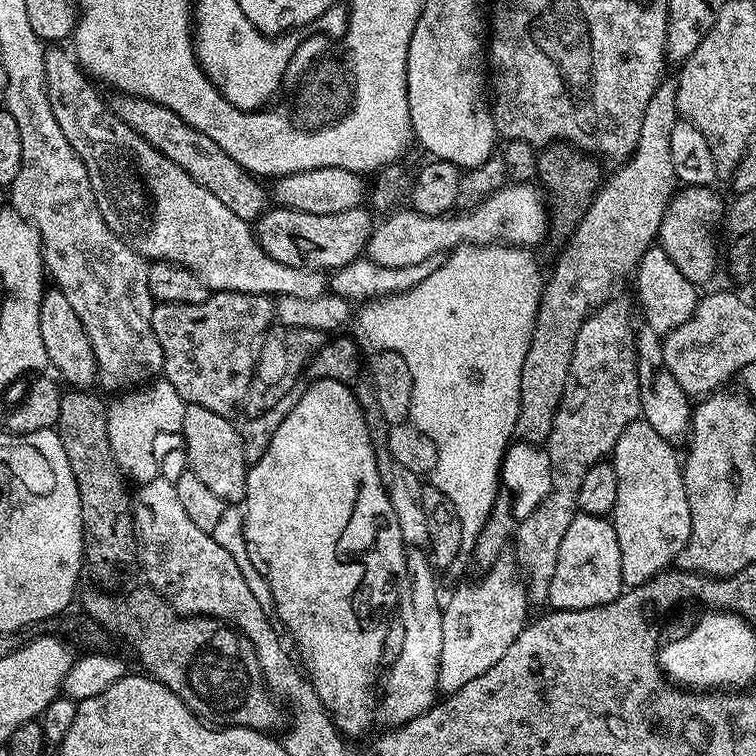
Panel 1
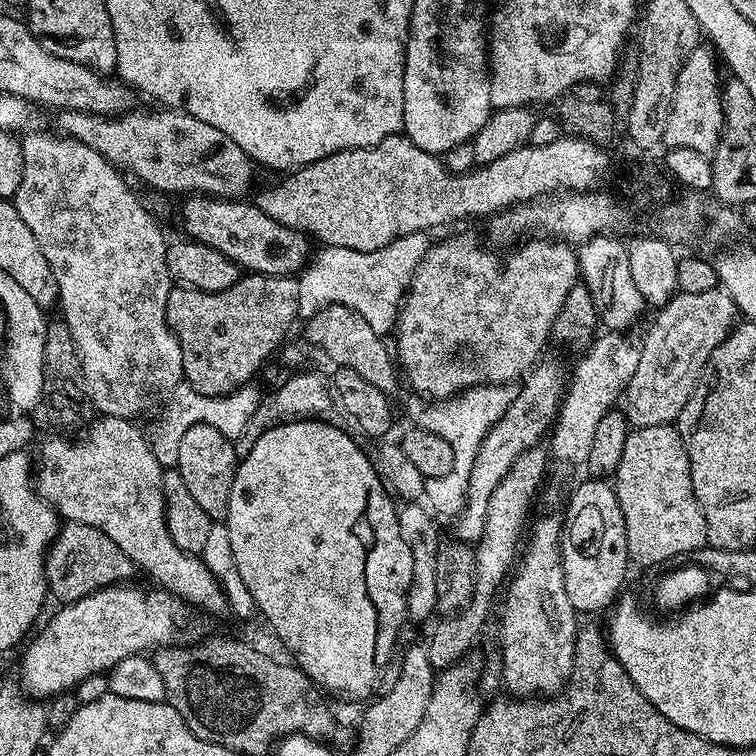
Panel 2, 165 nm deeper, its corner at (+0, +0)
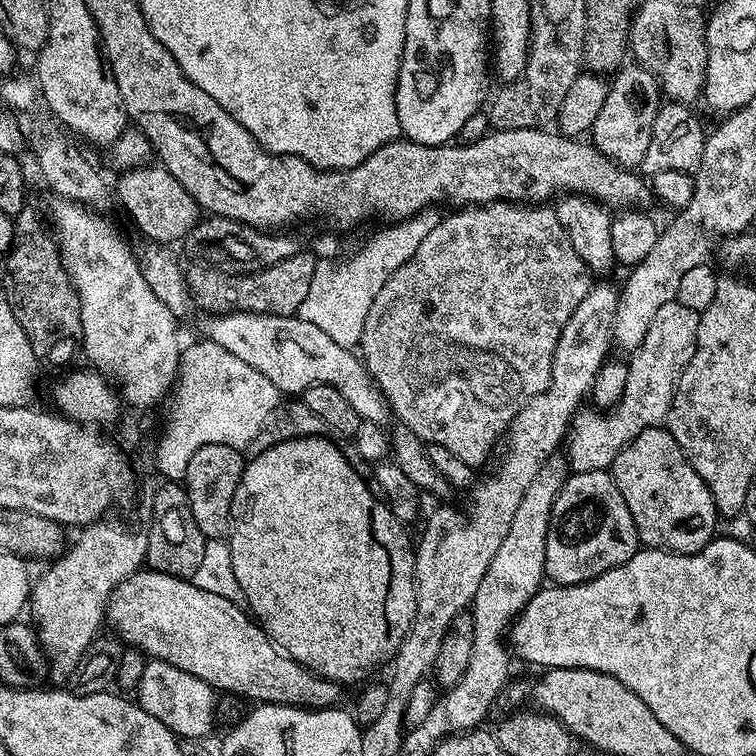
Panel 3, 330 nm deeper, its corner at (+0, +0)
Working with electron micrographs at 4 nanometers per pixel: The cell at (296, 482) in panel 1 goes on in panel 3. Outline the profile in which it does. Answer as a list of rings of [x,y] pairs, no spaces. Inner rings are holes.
[[[323,434],[323,435],[316,435],[316,436],[300,436],[300,437],[294,437],[294,438],[292,438],[292,439],[291,439],[291,440],[286,440],[286,441],[278,441],[278,443],[277,443],[277,444],[274,444],[274,445],[272,445],[272,446],[270,446],[270,448],[269,448],[269,449],[268,449],[268,450],[265,450],[265,451],[263,451],[263,452],[262,452],[262,454],[259,454],[259,455],[258,455],[258,457],[256,457],[256,458],[254,458],[254,459],[253,459],[253,460],[249,460],[249,461],[247,461],[247,463],[245,463],[245,465],[244,465],[244,473],[243,473],[243,474],[242,474],[242,478],[241,478],[241,479],[240,479],[240,481],[239,481],[239,482],[238,482],[238,490],[237,490],[237,491],[236,491],[236,493],[235,493],[235,494],[234,494],[234,498],[233,498],[233,499],[232,499],[232,514],[233,514],[233,517],[234,517],[234,519],[233,519],[233,520],[232,520],[232,535],[231,535],[231,537],[230,537],[230,539],[229,539],[229,540],[228,540],[228,545],[229,545],[229,546],[230,546],[230,558],[234,558],[234,574],[235,574],[235,576],[236,576],[236,577],[238,577],[238,586],[242,586],[242,594],[243,594],[243,595],[244,595],[244,604],[245,604],[245,605],[246,605],[246,608],[247,608],[247,611],[248,611],[248,612],[249,612],[249,613],[251,613],[251,615],[252,615],[252,616],[253,616],[253,617],[254,617],[254,619],[255,619],[255,621],[256,621],[256,623],[257,623],[257,624],[259,624],[259,626],[260,626],[260,628],[261,628],[261,630],[262,630],[262,631],[264,631],[264,632],[266,632],[266,633],[267,633],[267,634],[268,634],[268,637],[270,637],[270,638],[271,638],[271,639],[272,639],[272,643],[273,643],[273,644],[275,644],[275,645],[276,645],[276,647],[277,647],[277,648],[279,648],[279,649],[280,649],[280,651],[282,651],[282,652],[284,652],[284,653],[286,653],[286,654],[287,654],[287,656],[289,656],[289,657],[290,657],[290,659],[292,659],[292,660],[297,660],[297,662],[299,662],[299,664],[301,664],[301,665],[302,665],[302,667],[304,667],[304,668],[306,668],[306,669],[308,669],[308,671],[310,671],[310,672],[314,672],[314,673],[316,673],[316,675],[318,675],[318,676],[324,676],[324,677],[325,677],[325,678],[326,678],[326,679],[328,679],[328,680],[332,680],[332,681],[334,681],[334,683],[336,683],[336,684],[338,684],[338,685],[341,685],[341,686],[347,686],[347,684],[356,684],[356,683],[358,683],[358,682],[359,682],[359,680],[362,680],[362,681],[361,681],[361,682],[364,682],[364,681],[367,681],[367,680],[368,680],[368,679],[369,679],[369,677],[367,677],[367,676],[368,676],[368,675],[370,675],[370,674],[371,674],[371,672],[372,672],[372,671],[374,671],[374,670],[375,670],[375,668],[376,668],[376,667],[378,667],[378,666],[379,666],[379,664],[380,664],[380,663],[382,663],[382,662],[383,662],[383,660],[385,660],[385,662],[388,662],[388,661],[391,661],[391,660],[392,660],[392,659],[393,659],[393,657],[395,657],[395,654],[396,654],[396,651],[398,651],[398,649],[399,649],[399,648],[400,648],[400,644],[401,644],[401,643],[402,643],[402,642],[403,642],[403,641],[404,641],[404,635],[405,635],[405,634],[406,634],[406,633],[408,633],[408,631],[409,631],[409,630],[410,630],[410,626],[411,626],[411,625],[412,625],[412,619],[413,619],[413,618],[414,618],[414,610],[415,610],[415,609],[416,609],[416,582],[415,582],[415,579],[414,579],[414,548],[413,548],[413,545],[412,545],[412,544],[411,544],[411,543],[410,543],[410,544],[409,544],[409,545],[408,545],[408,536],[407,536],[407,534],[406,534],[406,533],[404,533],[404,528],[405,528],[405,525],[404,525],[404,524],[403,524],[403,523],[401,523],[401,521],[399,521],[399,520],[397,520],[397,519],[396,519],[396,516],[395,516],[395,514],[393,514],[393,512],[392,512],[392,509],[391,509],[391,507],[389,507],[389,505],[388,505],[388,504],[387,504],[387,503],[385,503],[385,501],[384,501],[384,500],[383,500],[383,499],[381,499],[381,497],[380,497],[380,496],[379,496],[379,495],[377,495],[377,493],[376,493],[376,492],[375,492],[375,491],[373,491],[373,489],[372,489],[372,488],[371,488],[371,487],[370,487],[370,484],[369,484],[369,488],[370,488],[370,489],[368,489],[368,484],[367,484],[367,482],[366,482],[366,481],[364,481],[364,480],[363,480],[363,478],[362,478],[362,477],[360,477],[360,476],[359,476],[359,474],[358,474],[358,473],[356,473],[356,472],[355,472],[355,470],[354,470],[354,469],[352,469],[352,464],[351,464],[351,462],[350,462],[350,461],[348,461],[348,460],[347,460],[347,458],[346,458],[346,457],[344,457],[344,452],[343,452],[343,450],[342,450],[342,449],[340,449],[340,448],[339,448],[339,446],[338,446],[338,445],[336,445],[336,444],[335,444],[335,442],[336,442],[336,443],[337,443],[337,441],[336,441],[336,440],[335,440],[335,439],[332,439],[332,440],[333,440],[333,441],[332,441],[332,440],[327,440],[327,439],[328,439],[328,438],[329,438],[329,437],[328,437],[328,436],[327,436],[327,435],[324,435],[324,434]]]

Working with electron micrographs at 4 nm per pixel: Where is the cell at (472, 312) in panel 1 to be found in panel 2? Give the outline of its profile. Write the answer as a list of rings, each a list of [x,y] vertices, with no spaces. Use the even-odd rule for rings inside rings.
[[[477,386],[448,400],[425,403],[423,399],[412,398],[409,402],[408,412],[416,419],[413,421],[419,427],[438,434],[438,438],[446,438],[446,442],[450,442],[450,450],[454,450],[454,467],[447,474],[442,474],[442,478],[430,478],[424,482],[423,499],[433,513],[449,518],[460,515],[464,503],[468,501],[468,483],[470,470],[474,470],[474,458],[478,458],[478,450],[488,431],[498,423],[502,414],[506,414],[516,393],[517,389],[512,386]]]

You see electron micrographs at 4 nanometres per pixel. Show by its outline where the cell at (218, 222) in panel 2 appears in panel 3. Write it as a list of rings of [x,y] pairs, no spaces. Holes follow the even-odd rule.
[[[145,166],[143,168],[130,168],[119,173],[114,184],[114,196],[120,199],[122,207],[128,211],[130,219],[136,223],[136,228],[145,236],[146,239],[152,240],[153,245],[168,246],[175,240],[183,241],[196,227],[202,216],[200,209],[186,194],[186,186],[174,178],[163,166]]]

